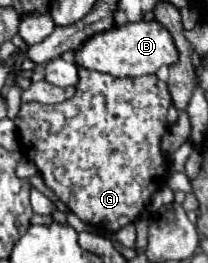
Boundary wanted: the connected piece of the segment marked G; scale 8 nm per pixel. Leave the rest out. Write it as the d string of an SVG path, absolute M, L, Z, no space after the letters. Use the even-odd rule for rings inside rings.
M78 69L80 81L76 95L58 105L22 103L16 121L22 141L22 153L36 163L44 183L78 215L84 223L116 233L128 223L134 223L146 209L154 191L166 185L168 161L160 149L160 139L168 127L166 111L172 105L166 83L156 75L146 77L112 77L90 69Z

